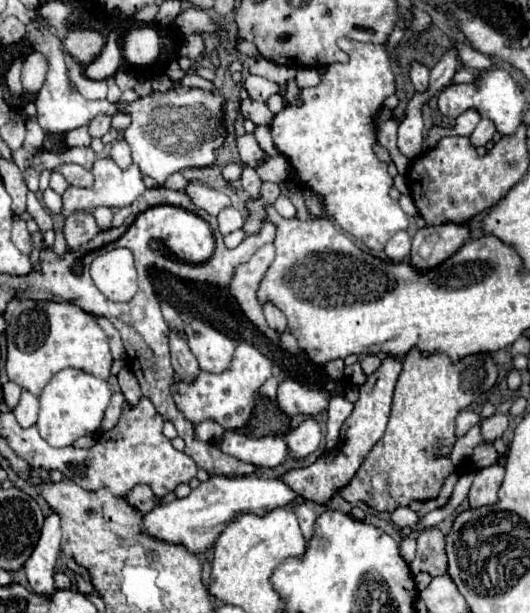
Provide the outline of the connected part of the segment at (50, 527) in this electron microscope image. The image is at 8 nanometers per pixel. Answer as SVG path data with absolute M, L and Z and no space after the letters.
M51 513L45 519L45 525L33 555L23 567L27 573L29 585L33 587L33 591L37 591L43 597L53 597L53 593L57 593L53 577L55 577L55 563L59 555L59 543L61 543L59 517Z

